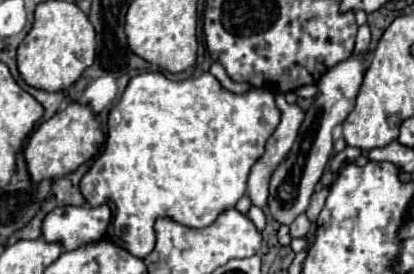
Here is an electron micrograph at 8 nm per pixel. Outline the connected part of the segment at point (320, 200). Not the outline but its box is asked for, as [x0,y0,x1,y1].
[306,187,328,223]

